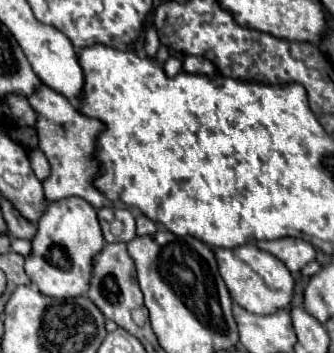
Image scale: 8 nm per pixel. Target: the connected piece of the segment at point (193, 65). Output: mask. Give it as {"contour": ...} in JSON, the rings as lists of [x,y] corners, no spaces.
{"contour":[[[185,57],[183,71],[191,75],[215,75],[213,63],[207,63],[207,59],[199,59],[199,57]]]}

